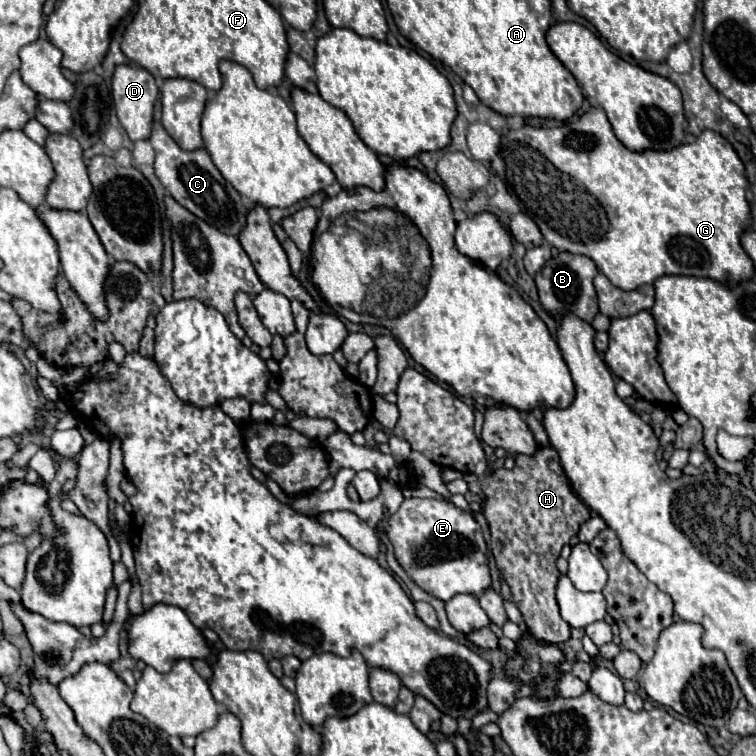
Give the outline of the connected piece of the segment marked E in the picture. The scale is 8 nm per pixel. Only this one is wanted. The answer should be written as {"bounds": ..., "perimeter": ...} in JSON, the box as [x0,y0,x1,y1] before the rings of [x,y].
{"bounds":[376,498,492,602],"perimeter":[[[406,498],[398,512],[376,528],[388,536],[394,556],[408,578],[428,594],[446,602],[460,592],[478,596],[490,588],[492,578],[480,524],[454,504],[434,498]]]}

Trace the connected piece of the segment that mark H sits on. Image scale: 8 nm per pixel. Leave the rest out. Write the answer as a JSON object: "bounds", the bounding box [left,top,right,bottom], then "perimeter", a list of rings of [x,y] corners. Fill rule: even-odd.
{"bounds":[482,448,590,644],"perimeter":[[[542,448],[534,452],[532,456],[518,454],[516,466],[512,470],[498,468],[490,476],[482,480],[482,490],[486,496],[484,502],[484,516],[490,524],[492,540],[490,548],[494,554],[494,560],[498,568],[502,570],[512,596],[524,616],[524,622],[538,640],[550,642],[550,644],[564,644],[570,638],[570,624],[560,616],[560,608],[556,602],[556,584],[560,578],[560,572],[556,568],[556,560],[560,556],[560,550],[564,544],[570,542],[572,536],[578,534],[580,524],[584,524],[590,518],[590,512],[586,504],[572,492],[568,478],[564,476],[564,470],[558,460],[558,452],[554,448]]]}

